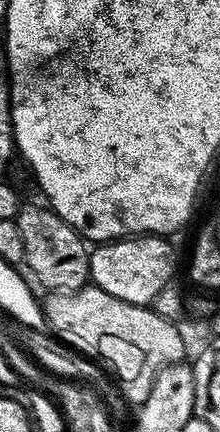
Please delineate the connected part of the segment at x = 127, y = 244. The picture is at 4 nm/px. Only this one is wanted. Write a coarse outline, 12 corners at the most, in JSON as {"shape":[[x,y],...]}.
{"shape":[[162,235],[95,244],[90,281],[149,306],[173,278]]}

